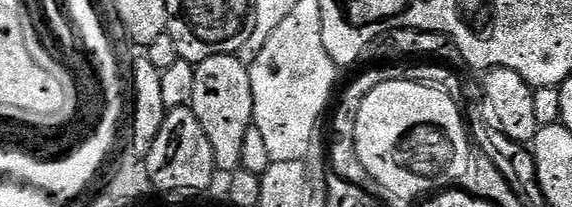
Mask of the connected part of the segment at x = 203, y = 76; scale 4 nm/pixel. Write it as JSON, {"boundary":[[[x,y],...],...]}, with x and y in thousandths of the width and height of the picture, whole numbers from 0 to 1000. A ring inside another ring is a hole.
{"boundary":[[[411,261],[365,271],[365,290],[346,304],[341,319],[330,522],[344,560],[344,599],[362,662],[378,807],[395,831],[420,816],[421,691],[446,580],[442,406],[434,304],[421,295]]]}

